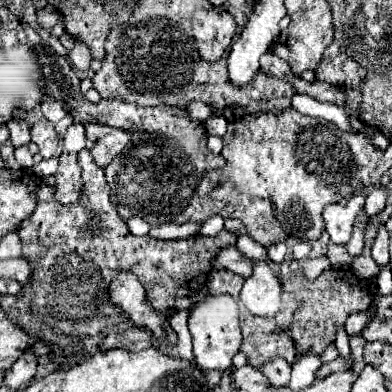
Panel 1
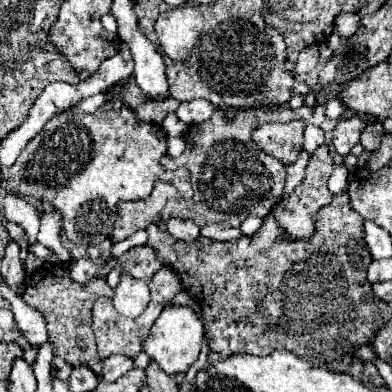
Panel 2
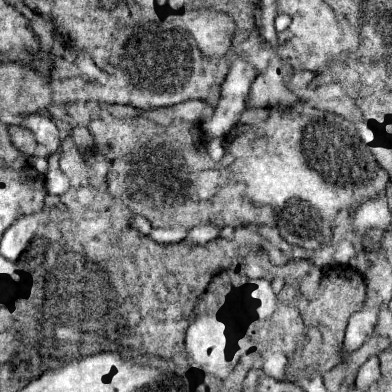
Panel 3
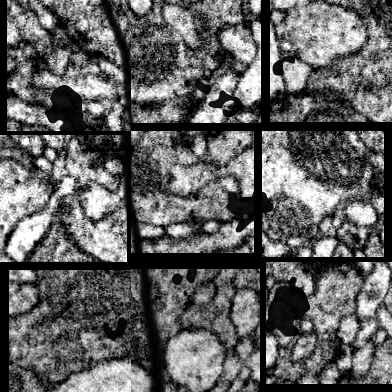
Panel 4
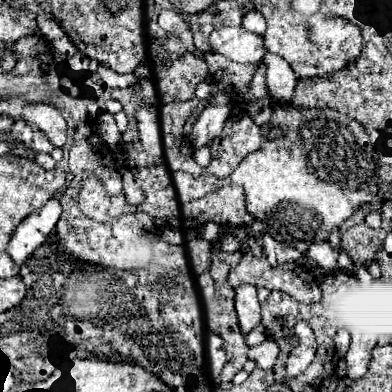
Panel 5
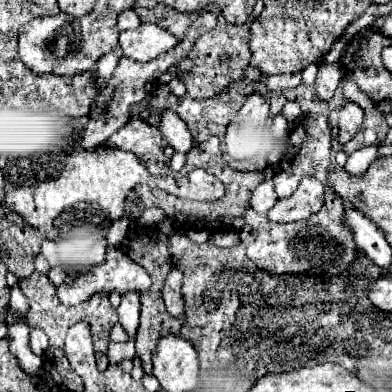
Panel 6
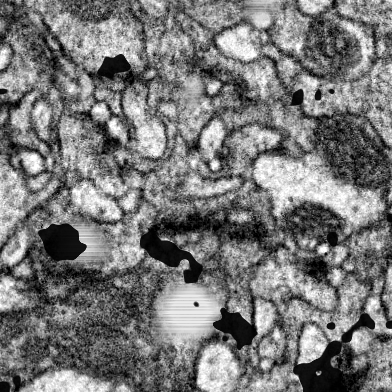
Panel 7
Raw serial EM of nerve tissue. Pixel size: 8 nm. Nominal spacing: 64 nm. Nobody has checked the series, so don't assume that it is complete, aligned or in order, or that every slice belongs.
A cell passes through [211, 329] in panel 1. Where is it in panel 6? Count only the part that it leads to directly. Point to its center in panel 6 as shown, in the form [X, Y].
[174, 364]

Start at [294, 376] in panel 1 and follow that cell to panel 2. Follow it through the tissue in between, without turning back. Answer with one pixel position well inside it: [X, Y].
[81, 380]

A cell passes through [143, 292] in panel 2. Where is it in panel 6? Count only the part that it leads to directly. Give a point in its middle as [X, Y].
[127, 312]

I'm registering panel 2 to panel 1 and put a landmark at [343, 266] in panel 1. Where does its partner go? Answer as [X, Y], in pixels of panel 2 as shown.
[48, 266]

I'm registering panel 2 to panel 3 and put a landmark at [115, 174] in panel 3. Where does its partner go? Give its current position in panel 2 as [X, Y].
[276, 174]

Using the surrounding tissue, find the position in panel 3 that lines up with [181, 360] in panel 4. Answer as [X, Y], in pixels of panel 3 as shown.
[200, 349]

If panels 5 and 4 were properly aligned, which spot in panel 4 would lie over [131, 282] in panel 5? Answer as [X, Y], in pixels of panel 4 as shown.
[132, 286]

